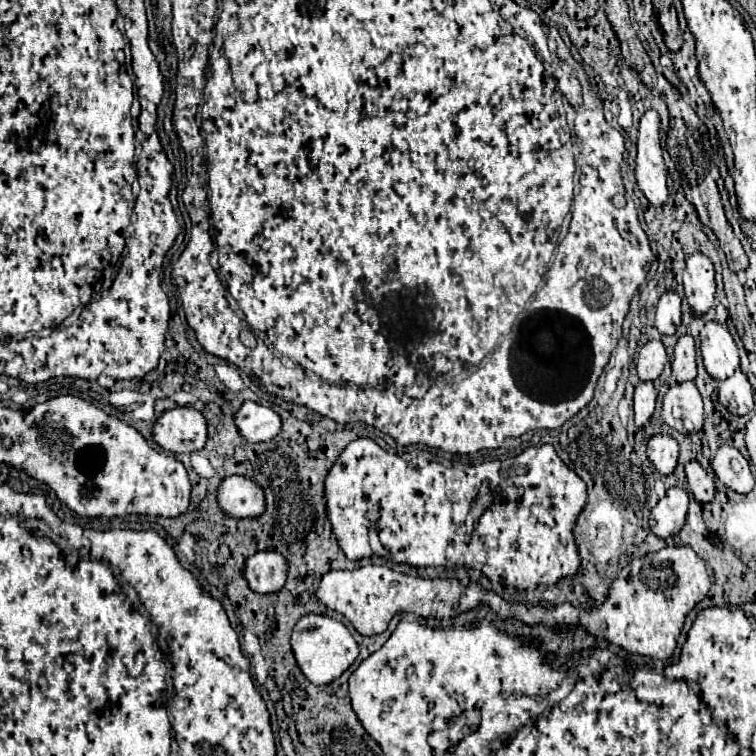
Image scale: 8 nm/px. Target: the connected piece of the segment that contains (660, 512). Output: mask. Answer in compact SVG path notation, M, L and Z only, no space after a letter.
M671 487L667 491L667 495L651 511L651 517L649 517L651 531L659 539L667 539L669 535L677 535L685 525L687 503L689 503L687 493L679 487Z

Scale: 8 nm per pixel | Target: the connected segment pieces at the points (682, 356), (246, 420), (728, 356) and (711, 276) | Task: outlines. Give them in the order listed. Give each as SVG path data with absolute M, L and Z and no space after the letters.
M683 335L679 337L677 345L675 345L675 353L673 353L673 379L677 383L683 381L691 381L697 377L697 363L695 363L697 351L695 351L695 341L691 335Z
M245 401L239 411L235 413L235 425L239 433L251 441L269 441L281 431L281 419L279 415L265 405L259 405L255 401Z
M707 323L701 331L701 355L705 361L705 369L717 381L731 377L739 369L739 349L721 323Z
M693 253L687 259L687 267L683 271L683 289L685 289L685 299L691 305L693 315L701 317L713 307L715 271L707 255Z

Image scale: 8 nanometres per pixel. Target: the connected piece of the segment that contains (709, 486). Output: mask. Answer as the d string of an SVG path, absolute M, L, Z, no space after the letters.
M691 461L685 467L685 475L687 475L689 489L691 489L691 493L693 493L693 497L695 497L697 503L709 503L709 501L713 501L713 497L715 497L713 477L709 477L709 473L697 461Z

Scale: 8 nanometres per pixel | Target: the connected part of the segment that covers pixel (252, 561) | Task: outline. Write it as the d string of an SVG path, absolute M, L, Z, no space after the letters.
M259 551L247 557L243 577L255 593L279 591L287 579L287 561L277 551Z

